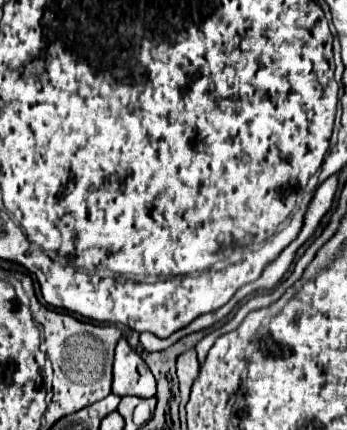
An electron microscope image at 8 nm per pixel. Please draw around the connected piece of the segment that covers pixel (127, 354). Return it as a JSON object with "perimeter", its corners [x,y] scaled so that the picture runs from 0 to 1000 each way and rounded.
{"perimeter":[[[352,784],[334,802],[334,835],[329,835],[329,891],[323,914],[392,919],[392,923],[444,923],[450,914],[450,881],[415,835],[369,802]]]}

